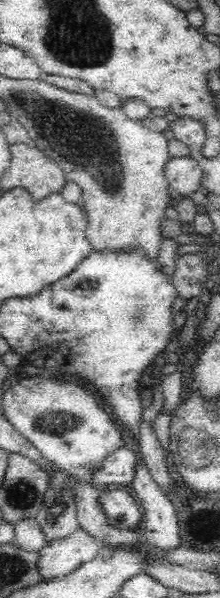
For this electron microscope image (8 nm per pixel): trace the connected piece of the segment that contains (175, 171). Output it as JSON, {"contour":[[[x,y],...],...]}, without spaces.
{"contour":[[[192,156],[171,157],[166,162],[165,178],[177,198],[190,197],[201,185],[202,170]]]}

